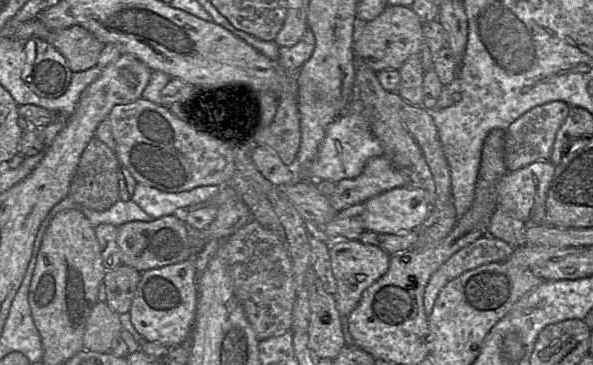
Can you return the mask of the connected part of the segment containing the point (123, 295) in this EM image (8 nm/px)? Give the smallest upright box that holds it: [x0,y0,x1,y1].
[103,264,141,315]

